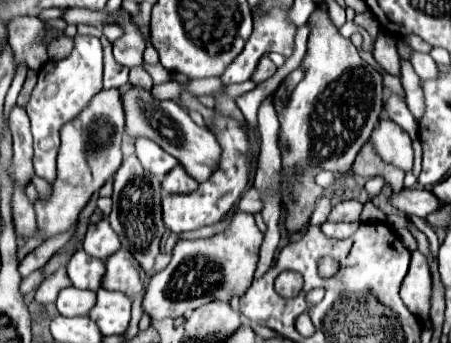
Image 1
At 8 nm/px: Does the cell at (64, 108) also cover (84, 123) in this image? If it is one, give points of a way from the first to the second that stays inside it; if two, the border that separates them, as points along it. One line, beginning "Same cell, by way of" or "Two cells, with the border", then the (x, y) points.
Two cells, with the border (61, 140), (61, 128), (66, 123), (73, 121), (74, 117), (77, 117), (78, 113), (81, 113), (89, 106), (90, 101), (93, 101), (95, 97)

